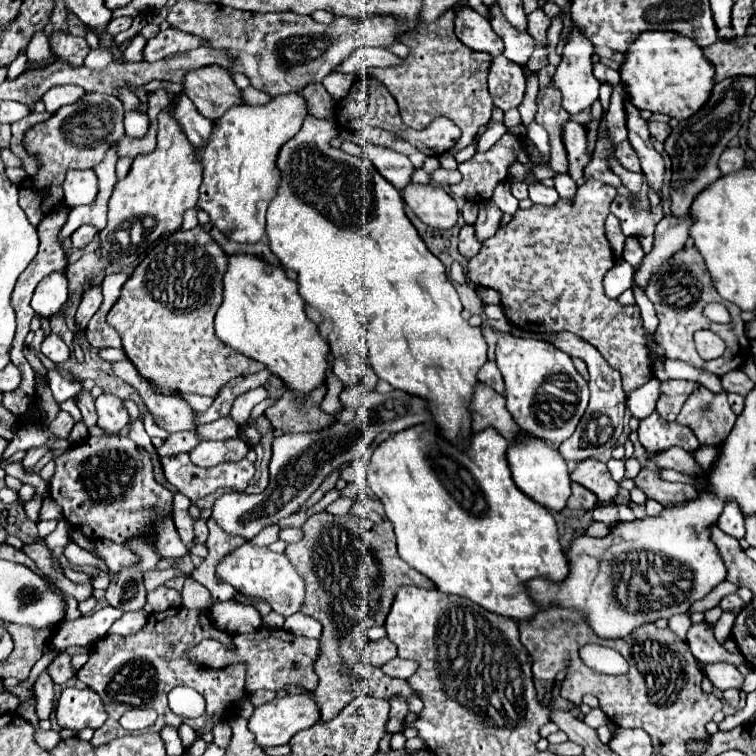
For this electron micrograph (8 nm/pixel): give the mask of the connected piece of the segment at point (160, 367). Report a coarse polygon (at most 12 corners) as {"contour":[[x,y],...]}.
{"contour":[[159,240],[109,310],[143,378],[215,396],[265,368],[213,318],[227,254]]}

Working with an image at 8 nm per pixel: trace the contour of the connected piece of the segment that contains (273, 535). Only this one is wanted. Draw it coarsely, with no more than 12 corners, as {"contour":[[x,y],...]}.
{"contour":[[277,524],[265,527],[249,543],[269,546],[279,538]]}

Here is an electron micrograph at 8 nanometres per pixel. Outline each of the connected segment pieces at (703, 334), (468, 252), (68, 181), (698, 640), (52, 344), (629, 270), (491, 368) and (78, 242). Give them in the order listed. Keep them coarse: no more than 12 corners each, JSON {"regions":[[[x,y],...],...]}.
{"regions":[[[709,330],[697,332],[703,360],[723,356],[725,342]],[[463,226],[459,234],[459,254],[471,260],[481,244],[473,226]],[[69,170],[63,202],[71,208],[97,196],[93,170]],[[705,622],[693,624],[687,644],[701,664],[741,664],[715,640]],[[59,336],[43,340],[41,352],[55,364],[71,358],[71,350]],[[623,258],[607,272],[603,284],[609,298],[633,286],[633,266]],[[495,362],[479,372],[479,382],[505,394],[503,376]],[[81,226],[73,232],[73,248],[85,248],[97,228]]]}

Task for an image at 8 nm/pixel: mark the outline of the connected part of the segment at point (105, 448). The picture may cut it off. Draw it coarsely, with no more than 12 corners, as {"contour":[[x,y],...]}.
{"contour":[[89,436],[49,496],[91,540],[187,554],[145,448]]}

